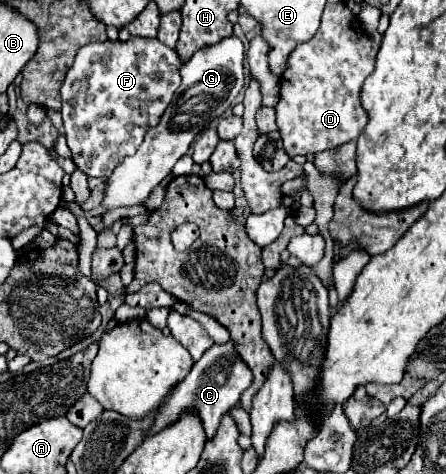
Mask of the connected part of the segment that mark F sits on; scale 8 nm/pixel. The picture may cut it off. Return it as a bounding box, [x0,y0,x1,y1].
[62,37,182,177]

